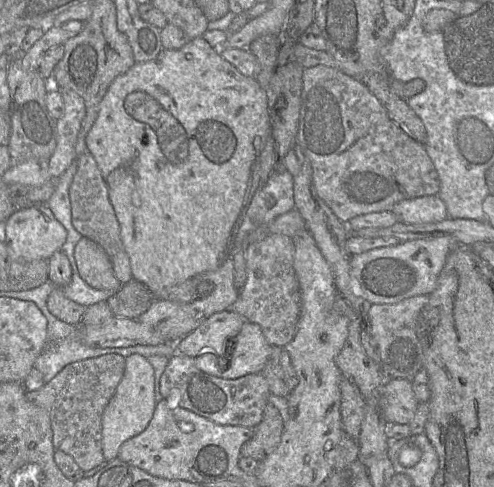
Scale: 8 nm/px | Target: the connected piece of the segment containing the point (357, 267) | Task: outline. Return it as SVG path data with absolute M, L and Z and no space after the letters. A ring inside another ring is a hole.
M440 236L409 240L351 255L350 270L355 287L371 304L392 304L413 296L429 295L436 287L448 254L456 246L450 236Z

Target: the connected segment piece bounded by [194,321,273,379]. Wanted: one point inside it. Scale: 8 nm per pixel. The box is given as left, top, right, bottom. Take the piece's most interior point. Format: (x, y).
(247, 353)

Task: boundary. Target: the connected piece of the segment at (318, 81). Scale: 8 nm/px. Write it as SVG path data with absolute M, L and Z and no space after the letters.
M318 65L304 69L301 109L296 143L300 146L306 159L310 162L312 182L317 195L333 211L342 223L347 224L352 218L373 212L391 211L394 205L405 199L436 195L439 192L440 180L435 166L426 152L425 146L405 133L388 115L386 109L365 84L340 69Z

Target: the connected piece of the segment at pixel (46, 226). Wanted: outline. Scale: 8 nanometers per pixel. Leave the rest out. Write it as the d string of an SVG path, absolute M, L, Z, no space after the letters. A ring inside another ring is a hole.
M44 204L33 205L23 209L16 209L5 221L5 244L11 256L19 262L32 262L35 260L47 261L54 252L60 251L66 241L67 231L55 218L51 210Z

